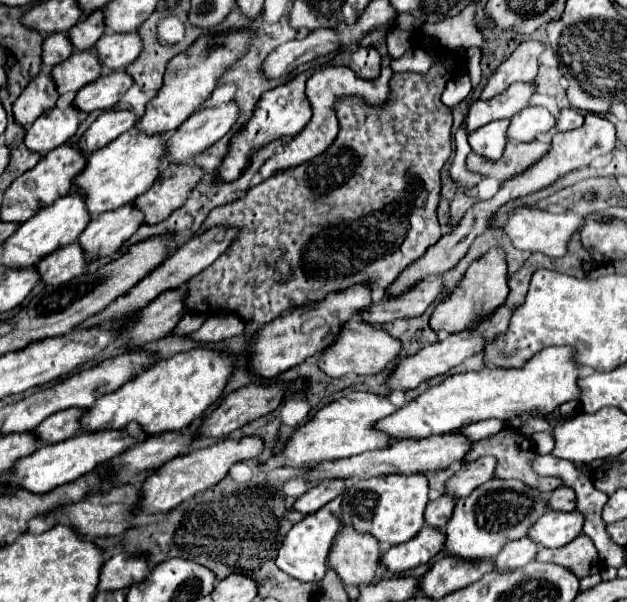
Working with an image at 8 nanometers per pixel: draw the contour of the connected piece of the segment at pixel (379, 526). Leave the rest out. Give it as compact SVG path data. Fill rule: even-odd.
M389 474L389 476L377 476L377 478L353 482L343 496L341 512L345 518L347 516L351 518L351 524L355 530L369 532L379 542L395 546L411 540L419 532L419 528L423 528L425 506L427 506L425 474L411 474L411 476Z

